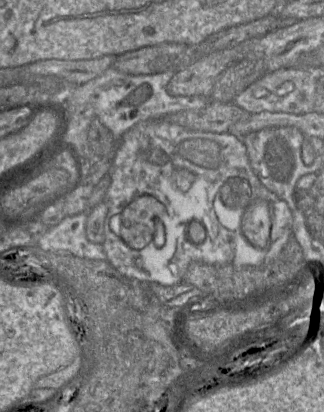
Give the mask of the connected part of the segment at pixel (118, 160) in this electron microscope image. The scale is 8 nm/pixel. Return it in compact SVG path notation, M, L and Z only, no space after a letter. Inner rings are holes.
M165 120L140 122L125 132L117 142L116 149L111 157L111 167L108 176L110 184L104 197L108 212L104 225L105 239L102 243L106 253L106 260L123 276L143 284L156 283L163 286L179 284L182 282L192 262L202 262L213 266L232 264L236 267L260 267L267 265L280 254L292 237L293 216L289 206L261 183L251 167L247 149L242 138L236 137L230 132L192 131ZM119 214L121 215L121 228L120 235L118 236L111 231L109 223L113 215Z

